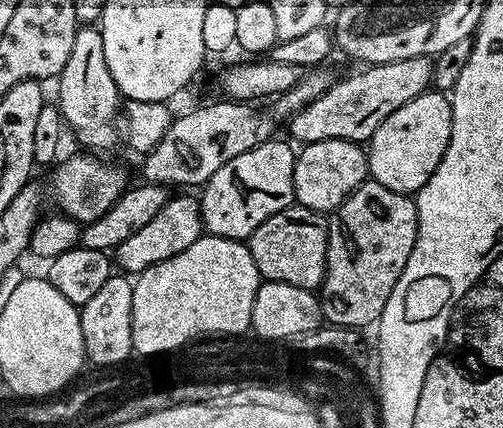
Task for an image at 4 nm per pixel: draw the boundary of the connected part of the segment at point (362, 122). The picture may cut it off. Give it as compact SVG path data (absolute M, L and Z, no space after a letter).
M414 57L397 63L363 67L360 73L347 77L337 85L332 84L316 101L310 103L290 118L291 133L299 143L341 139L356 143L370 142L371 137L405 103L432 88L432 58Z

